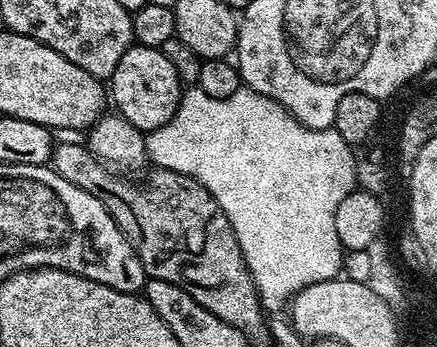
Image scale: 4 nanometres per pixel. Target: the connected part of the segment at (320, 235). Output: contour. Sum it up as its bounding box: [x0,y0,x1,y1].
[146,87,357,314]

